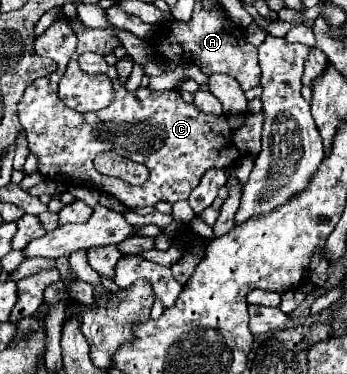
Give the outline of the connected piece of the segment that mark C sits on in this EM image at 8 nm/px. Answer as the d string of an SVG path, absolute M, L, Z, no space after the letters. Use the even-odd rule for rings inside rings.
M56 21L36 39L36 53L54 57L58 71L36 79L24 93L18 105L18 117L26 131L28 149L38 155L38 171L50 179L64 175L72 181L92 185L120 199L128 207L154 207L158 201L176 203L188 199L190 191L200 183L208 169L228 169L242 157L258 157L264 113L238 113L238 115L208 115L186 103L178 91L150 91L140 87L138 93L126 91L120 85L116 69L110 71L114 99L112 103L94 113L76 113L58 99L58 81L76 51L76 35L64 21ZM100 151L116 151L126 159L138 161L148 167L150 179L144 185L132 187L120 179L100 175L92 161Z

